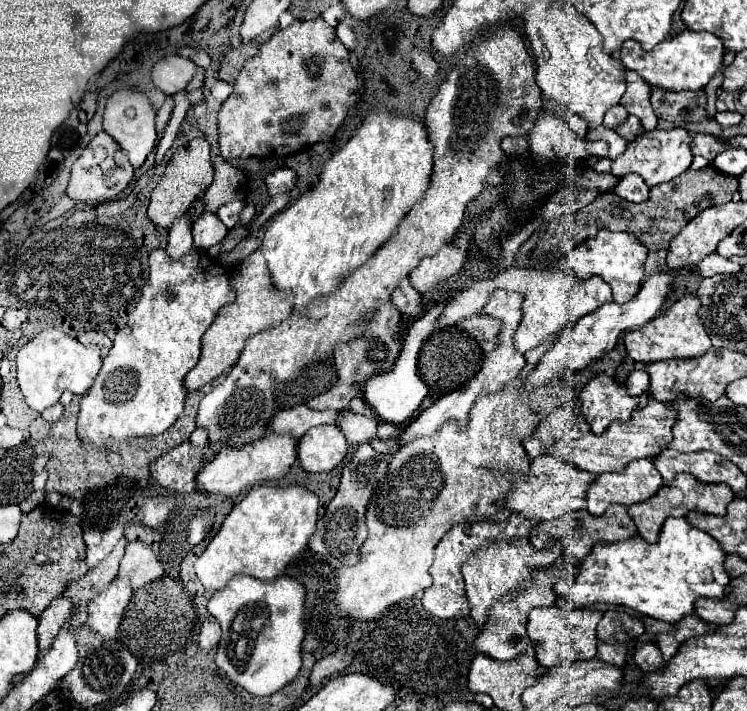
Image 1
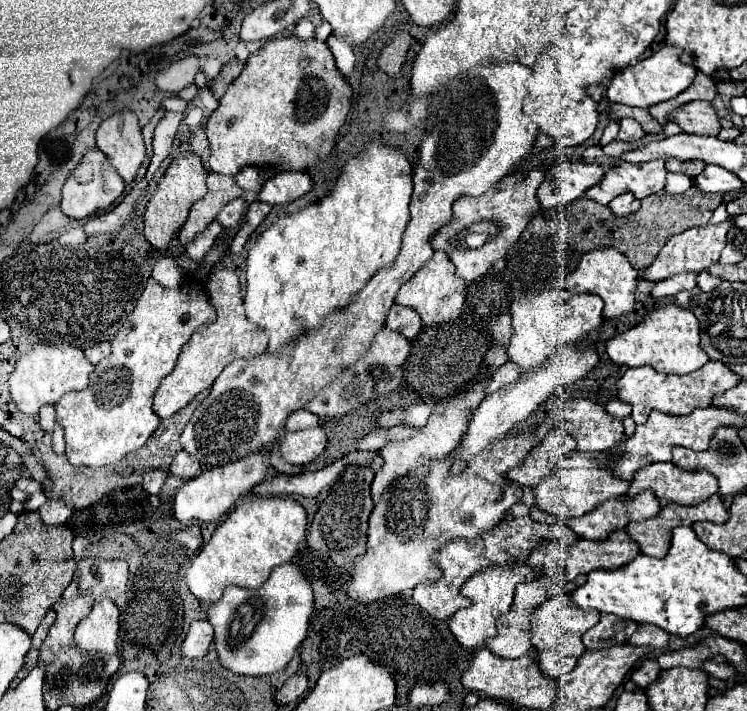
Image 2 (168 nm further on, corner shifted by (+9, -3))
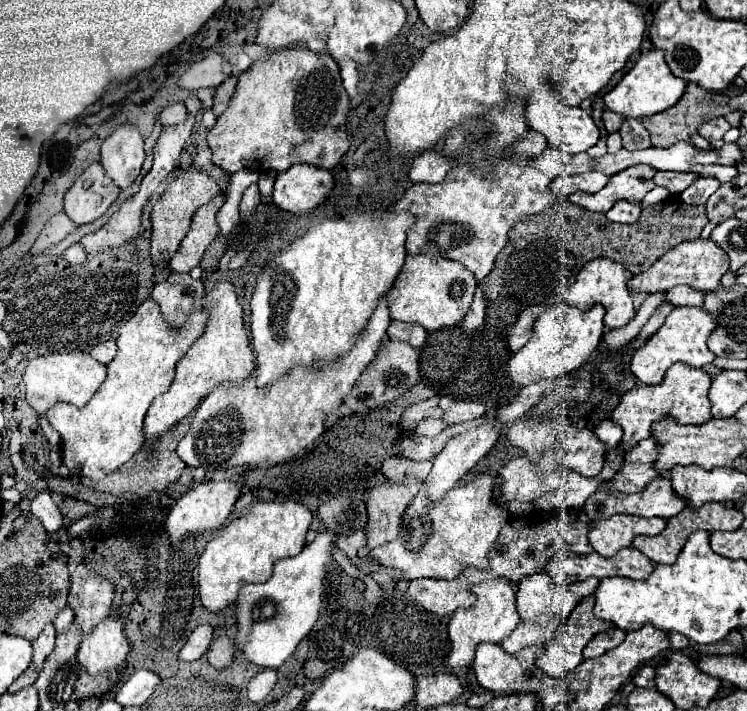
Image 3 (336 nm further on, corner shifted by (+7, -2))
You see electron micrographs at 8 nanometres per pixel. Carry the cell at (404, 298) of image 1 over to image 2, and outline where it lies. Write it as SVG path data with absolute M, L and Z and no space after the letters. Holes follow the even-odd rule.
M394 304L388 312L388 318L386 318L386 326L398 334L402 334L404 338L412 340L420 326L422 326L422 320L420 316L412 310L412 308L406 308L402 304Z

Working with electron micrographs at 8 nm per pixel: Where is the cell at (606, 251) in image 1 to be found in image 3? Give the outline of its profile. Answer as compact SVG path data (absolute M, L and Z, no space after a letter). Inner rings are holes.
M594 259L590 263L586 263L582 267L582 271L578 273L576 283L566 291L566 303L578 307L580 311L586 311L590 307L594 307L596 303L600 303L606 309L604 315L604 325L608 329L618 329L624 327L626 323L632 321L634 307L632 307L632 299L630 299L630 291L626 287L626 283L632 279L632 273L626 271L620 263L612 261L612 259Z

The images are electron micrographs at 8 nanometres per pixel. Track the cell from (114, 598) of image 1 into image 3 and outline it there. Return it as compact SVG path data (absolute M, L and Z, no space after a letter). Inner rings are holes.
M106 617L82 639L76 659L92 677L96 677L110 669L122 669L128 651L130 643L122 623L114 617Z

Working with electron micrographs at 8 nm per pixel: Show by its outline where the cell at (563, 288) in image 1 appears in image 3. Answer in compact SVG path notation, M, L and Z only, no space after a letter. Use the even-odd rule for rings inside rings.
M552 305L548 307L534 323L532 337L528 343L516 351L508 363L510 369L510 379L526 387L530 383L538 383L542 379L550 377L562 377L572 371L576 371L580 365L584 365L590 355L596 351L600 337L604 333L604 309L600 305L592 307L590 311L580 311L570 305Z

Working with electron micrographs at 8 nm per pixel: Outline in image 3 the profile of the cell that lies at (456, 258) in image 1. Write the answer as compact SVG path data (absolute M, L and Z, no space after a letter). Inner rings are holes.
M406 255L406 265L386 297L390 319L418 323L426 331L454 327L468 313L474 291L476 279L472 279L472 273L462 263L434 255Z

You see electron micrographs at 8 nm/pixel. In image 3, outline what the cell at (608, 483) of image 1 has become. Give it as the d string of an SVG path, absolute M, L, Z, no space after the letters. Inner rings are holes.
M614 515L610 519L594 521L594 529L588 533L590 545L602 557L614 557L620 549L630 547L638 535L660 535L666 527L662 517L636 517L636 515Z

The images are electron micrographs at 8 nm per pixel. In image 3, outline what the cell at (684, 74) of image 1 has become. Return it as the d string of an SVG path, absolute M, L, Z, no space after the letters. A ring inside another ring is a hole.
M652 49L650 53L642 55L636 61L636 65L624 75L624 79L614 87L614 91L604 95L604 103L614 113L620 113L632 119L644 119L670 109L684 95L684 89L686 89L686 83L682 79L676 79L668 71L664 53L660 49Z

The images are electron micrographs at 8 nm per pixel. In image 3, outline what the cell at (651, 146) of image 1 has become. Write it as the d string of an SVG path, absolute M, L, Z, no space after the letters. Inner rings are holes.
M640 165L628 167L628 171L620 171L620 175L612 175L608 185L596 195L576 191L568 197L568 201L586 211L606 213L620 199L626 199L630 203L640 203L644 195L654 189L652 177L654 171L650 167L640 167Z

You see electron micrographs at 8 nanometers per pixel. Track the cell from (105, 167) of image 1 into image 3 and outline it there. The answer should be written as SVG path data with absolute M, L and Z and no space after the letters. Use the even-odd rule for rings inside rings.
M92 163L68 189L64 197L64 211L74 223L86 225L100 219L116 201L118 193L120 189L106 177L102 165Z

